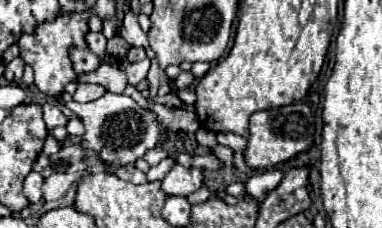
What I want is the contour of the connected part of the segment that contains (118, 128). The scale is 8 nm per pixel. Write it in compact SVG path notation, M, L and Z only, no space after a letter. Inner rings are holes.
M108 91L106 95L102 95L100 99L90 101L90 103L76 103L76 101L68 103L57 97L52 98L68 107L74 115L78 115L78 119L84 123L84 133L80 137L80 145L84 149L92 149L98 155L98 159L108 167L132 165L148 149L164 145L170 139L168 129L158 121L156 113L140 107L128 95L116 95L116 93Z

